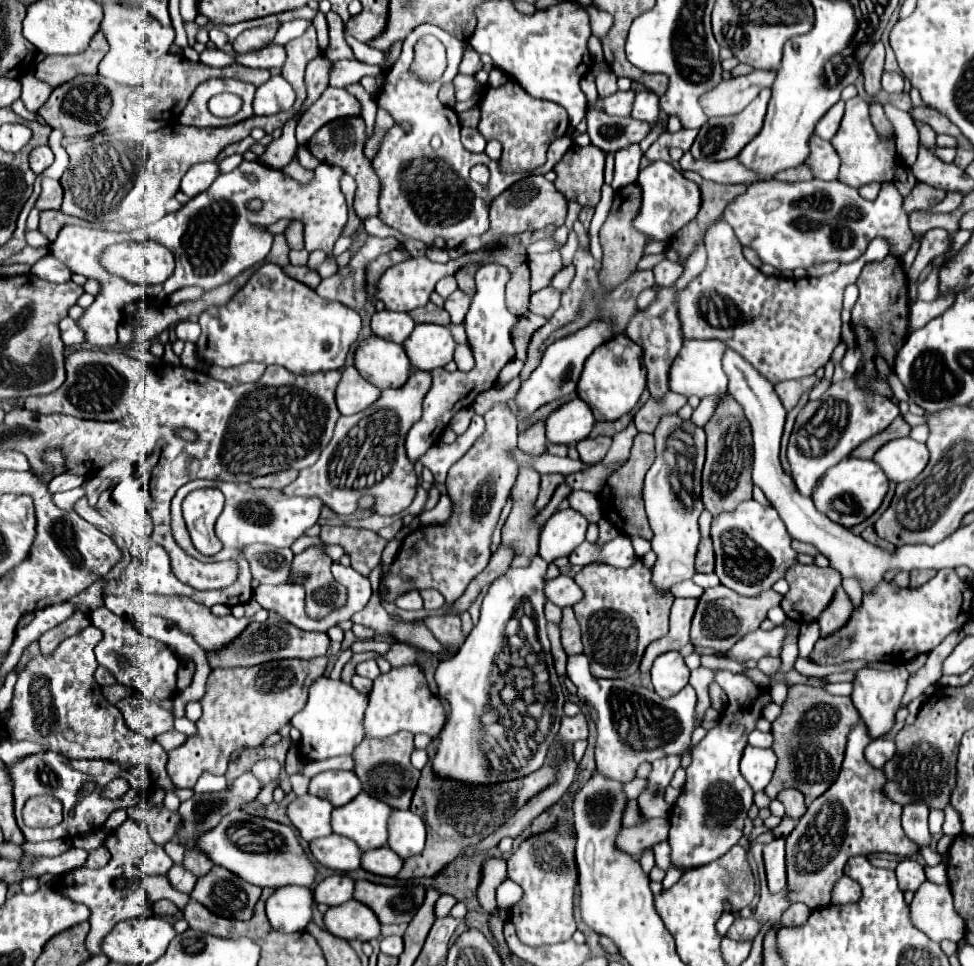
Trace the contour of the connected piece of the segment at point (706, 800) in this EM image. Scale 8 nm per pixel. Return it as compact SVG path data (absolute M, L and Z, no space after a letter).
M719 670L715 682L727 692L729 704L719 716L717 726L711 728L693 750L693 762L687 768L687 782L669 814L671 864L685 870L721 858L731 846L739 842L747 810L753 804L753 788L741 776L739 760L747 746L749 730L755 730L757 720L763 716L763 708L773 702L769 690L757 686L747 676Z

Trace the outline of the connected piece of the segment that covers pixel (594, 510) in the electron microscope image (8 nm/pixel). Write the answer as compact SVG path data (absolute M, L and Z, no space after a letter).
M573 490L569 494L569 506L573 510L577 510L579 514L583 514L589 522L599 522L601 520L601 506L599 506L599 498L593 492L585 492L585 490Z

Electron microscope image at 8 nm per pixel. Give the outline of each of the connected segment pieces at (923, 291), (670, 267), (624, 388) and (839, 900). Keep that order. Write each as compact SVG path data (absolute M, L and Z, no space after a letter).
M935 266L931 270L931 274L927 276L927 280L923 284L919 284L919 288L917 288L919 300L931 301L937 296L937 272L939 272L939 266Z
M663 260L659 262L655 268L655 284L659 288L671 288L671 284L675 284L675 280L679 280L679 276L683 274L683 266L677 264L677 262L669 262L669 260Z
M625 334L615 336L613 340L599 346L583 366L577 384L577 396L589 404L597 422L613 422L627 414L643 394L647 386L645 368L641 362L641 348Z
M843 876L843 880L839 880L835 884L835 890L833 890L833 898L831 902L833 904L851 904L859 898L859 886L857 882L853 882L849 876Z

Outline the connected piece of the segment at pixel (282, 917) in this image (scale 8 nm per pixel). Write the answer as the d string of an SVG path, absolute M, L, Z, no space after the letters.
M283 886L265 900L271 926L279 932L301 932L313 914L313 892L303 886Z

